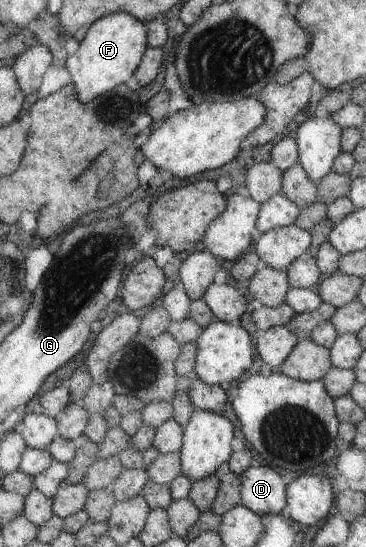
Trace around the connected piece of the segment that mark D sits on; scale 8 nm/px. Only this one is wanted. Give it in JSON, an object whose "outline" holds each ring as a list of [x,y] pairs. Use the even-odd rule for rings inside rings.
{"outline":[[[251,465],[240,475],[240,505],[259,516],[276,514],[285,503],[282,478],[273,469]]]}

